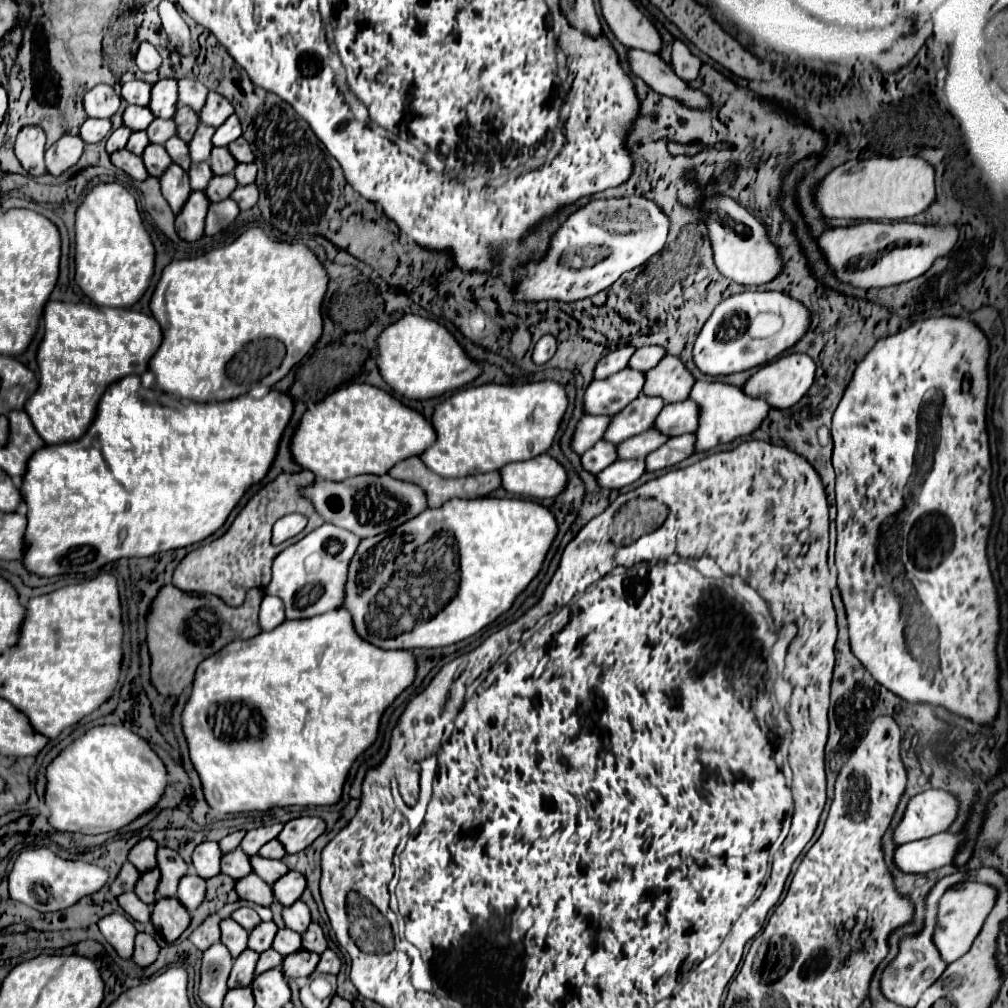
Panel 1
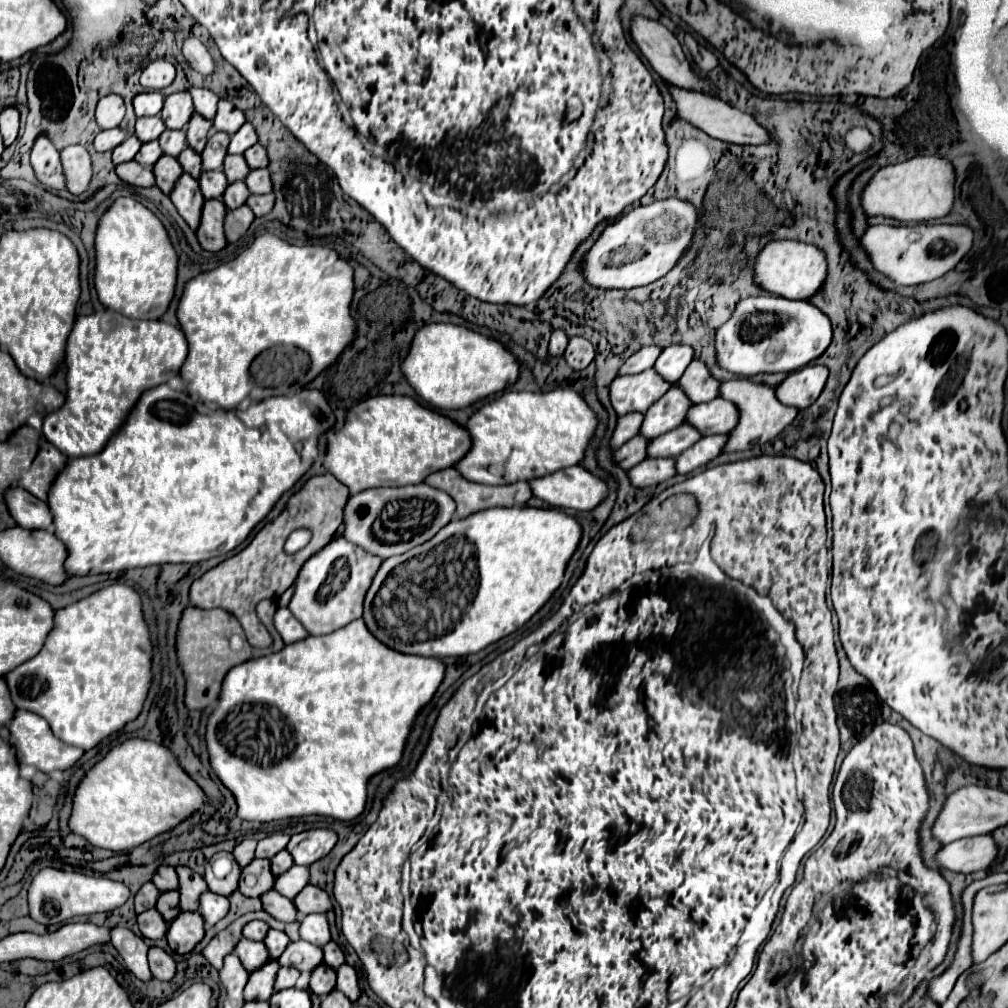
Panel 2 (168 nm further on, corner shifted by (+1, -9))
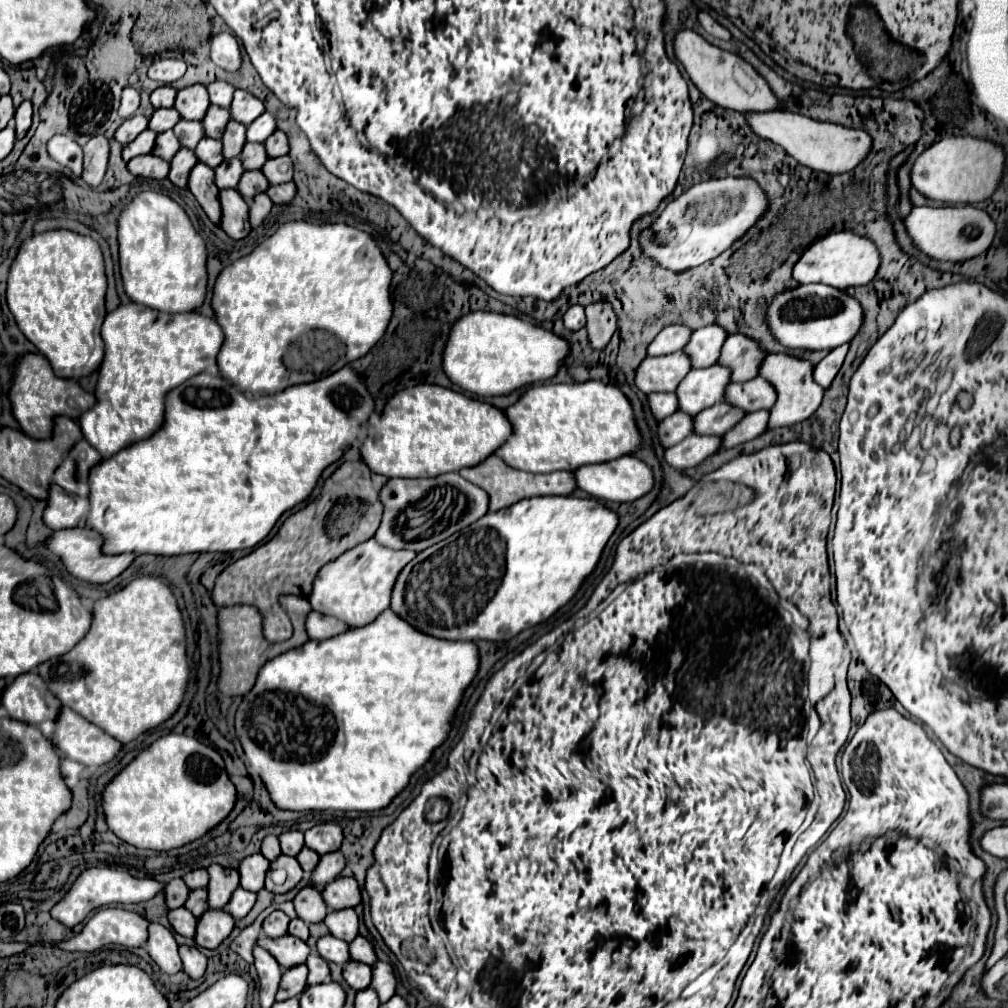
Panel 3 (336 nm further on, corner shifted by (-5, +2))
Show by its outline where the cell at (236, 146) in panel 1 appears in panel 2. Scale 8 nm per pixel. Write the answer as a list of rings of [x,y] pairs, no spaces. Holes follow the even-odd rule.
[[[254,145],[254,147],[250,147],[246,153],[244,153],[244,157],[248,159],[248,165],[252,167],[252,169],[258,169],[258,167],[268,167],[268,153],[266,153],[266,149],[262,147],[262,145]]]

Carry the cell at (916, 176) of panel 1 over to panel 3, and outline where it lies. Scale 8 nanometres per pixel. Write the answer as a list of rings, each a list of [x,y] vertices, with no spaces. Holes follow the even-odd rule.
[[[950,136],[926,148],[912,164],[910,182],[928,200],[942,204],[974,204],[992,196],[1004,170],[1004,152],[986,140]]]

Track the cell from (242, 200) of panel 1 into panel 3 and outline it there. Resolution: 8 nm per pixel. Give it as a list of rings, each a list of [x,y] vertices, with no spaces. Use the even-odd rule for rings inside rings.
[[[286,182],[286,184],[280,184],[280,186],[270,186],[266,190],[266,194],[270,196],[270,200],[274,204],[288,204],[296,194],[296,186],[294,186],[294,182]]]

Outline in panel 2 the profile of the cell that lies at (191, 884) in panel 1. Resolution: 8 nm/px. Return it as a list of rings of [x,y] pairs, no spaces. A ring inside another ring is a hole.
[[[204,893],[204,899],[200,899],[200,915],[206,921],[206,927],[214,927],[220,919],[226,917],[230,911],[230,899],[216,895],[216,893]]]

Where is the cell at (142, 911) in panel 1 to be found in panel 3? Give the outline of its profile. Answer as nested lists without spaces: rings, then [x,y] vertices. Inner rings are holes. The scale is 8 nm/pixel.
[[[174,908],[174,910],[168,910],[168,922],[170,926],[174,928],[174,932],[186,936],[186,938],[192,938],[194,936],[194,930],[196,930],[196,918],[186,910],[186,908]]]

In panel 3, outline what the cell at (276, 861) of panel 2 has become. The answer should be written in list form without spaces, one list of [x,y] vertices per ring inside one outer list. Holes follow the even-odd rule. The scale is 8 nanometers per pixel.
[[[302,848],[302,852],[298,852],[298,856],[296,856],[298,864],[302,864],[304,874],[310,874],[310,872],[314,870],[318,858],[320,858],[320,856],[318,856],[314,850],[310,850],[310,848]]]

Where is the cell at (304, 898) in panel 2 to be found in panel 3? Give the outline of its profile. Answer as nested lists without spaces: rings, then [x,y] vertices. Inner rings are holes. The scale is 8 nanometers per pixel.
[[[336,878],[324,886],[322,898],[330,910],[354,908],[360,904],[360,886],[354,878]]]

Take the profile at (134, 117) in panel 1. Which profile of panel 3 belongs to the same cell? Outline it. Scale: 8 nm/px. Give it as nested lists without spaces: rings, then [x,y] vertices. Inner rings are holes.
[[[156,108],[150,118],[148,128],[154,130],[156,134],[160,134],[160,132],[174,128],[178,124],[178,120],[180,120],[180,114],[176,112],[176,108]]]

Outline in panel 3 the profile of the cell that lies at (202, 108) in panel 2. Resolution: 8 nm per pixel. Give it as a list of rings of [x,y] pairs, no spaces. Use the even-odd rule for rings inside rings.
[[[216,80],[212,84],[208,84],[208,94],[210,94],[210,102],[228,108],[232,102],[232,94],[234,94],[234,86],[230,86],[228,82]]]

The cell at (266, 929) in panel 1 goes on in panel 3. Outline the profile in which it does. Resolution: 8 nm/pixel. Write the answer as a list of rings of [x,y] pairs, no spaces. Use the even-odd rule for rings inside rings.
[[[294,918],[294,920],[290,920],[290,924],[288,924],[288,934],[296,936],[296,938],[300,938],[300,940],[306,940],[306,938],[308,938],[308,926],[306,926],[300,918]]]

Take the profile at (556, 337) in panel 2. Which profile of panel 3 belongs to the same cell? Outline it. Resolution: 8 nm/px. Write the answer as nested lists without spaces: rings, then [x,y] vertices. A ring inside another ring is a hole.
[[[570,306],[564,314],[564,328],[570,332],[576,332],[580,328],[584,328],[586,324],[586,316],[584,316],[584,308],[582,306]]]

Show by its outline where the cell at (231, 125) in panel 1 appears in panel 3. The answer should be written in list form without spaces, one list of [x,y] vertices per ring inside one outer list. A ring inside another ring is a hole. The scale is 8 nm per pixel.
[[[268,112],[258,116],[246,130],[246,142],[264,142],[276,130],[276,118]]]

